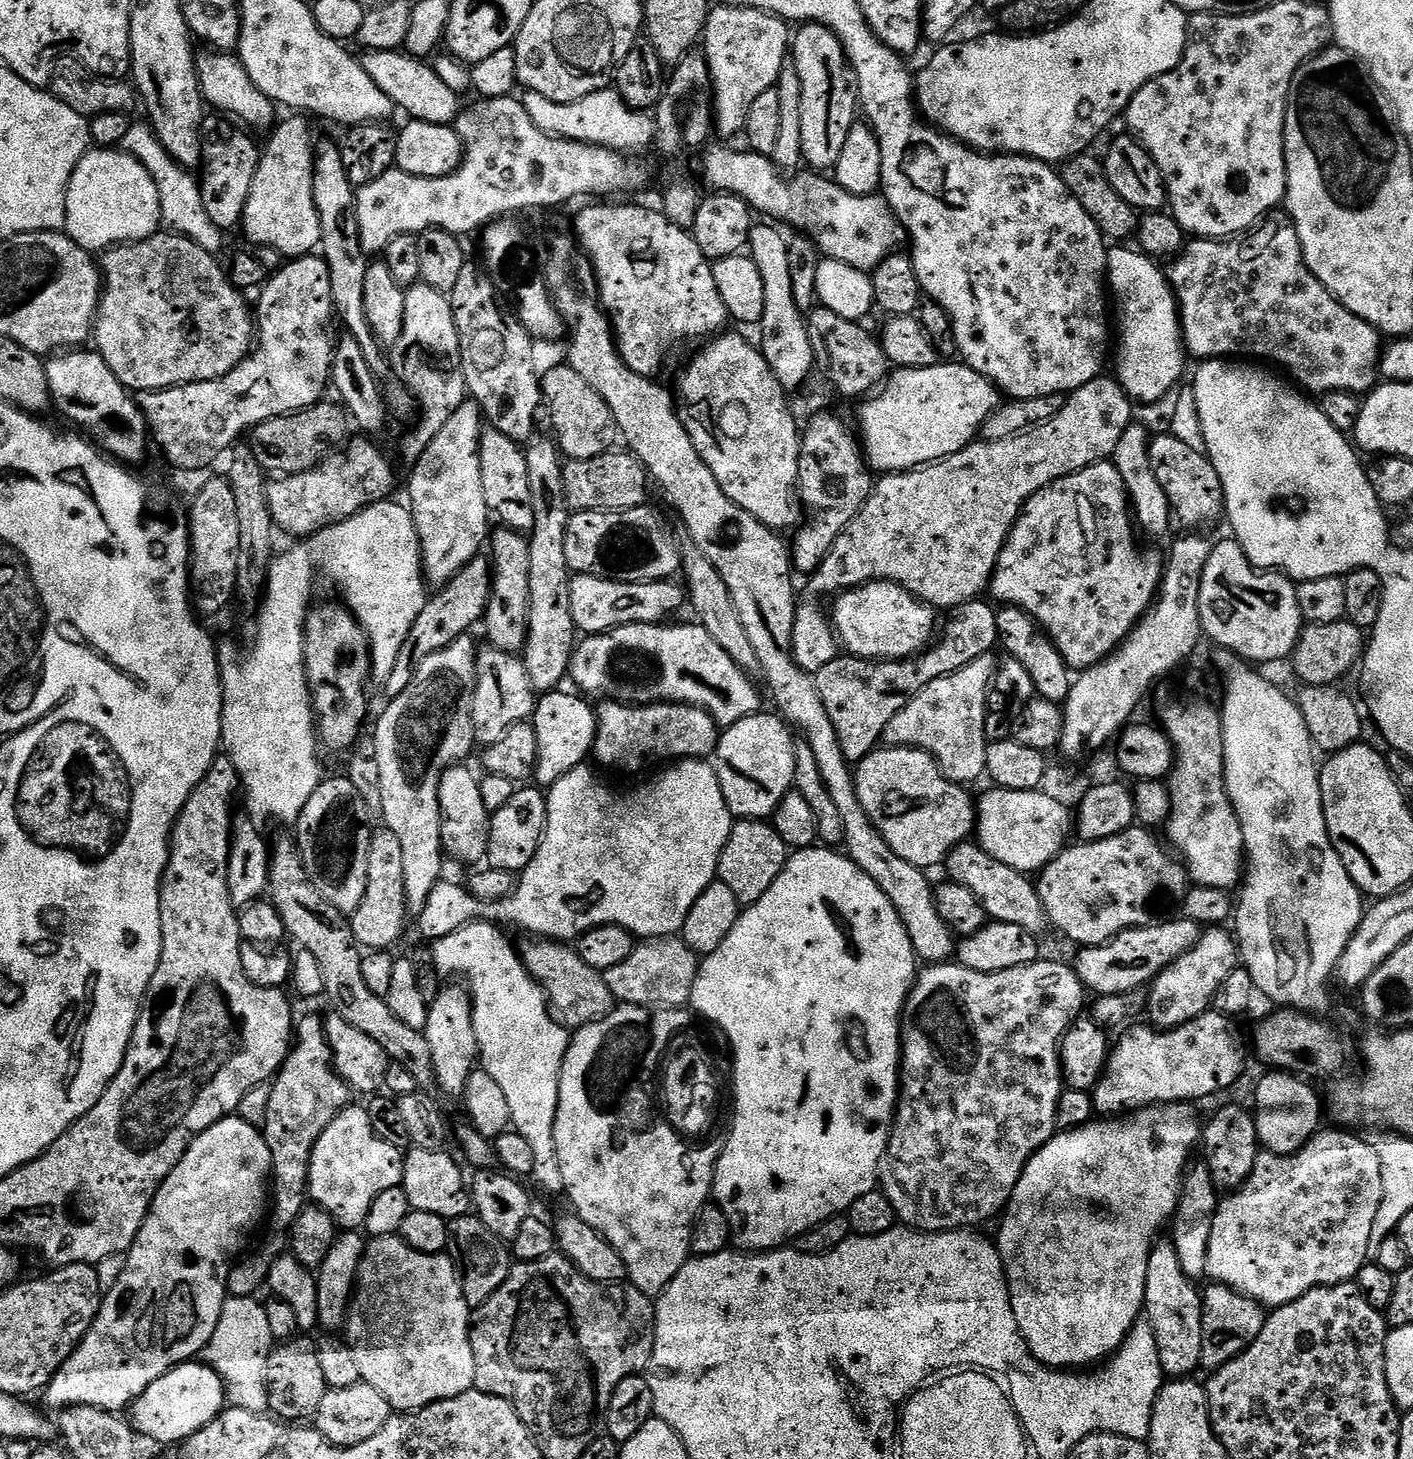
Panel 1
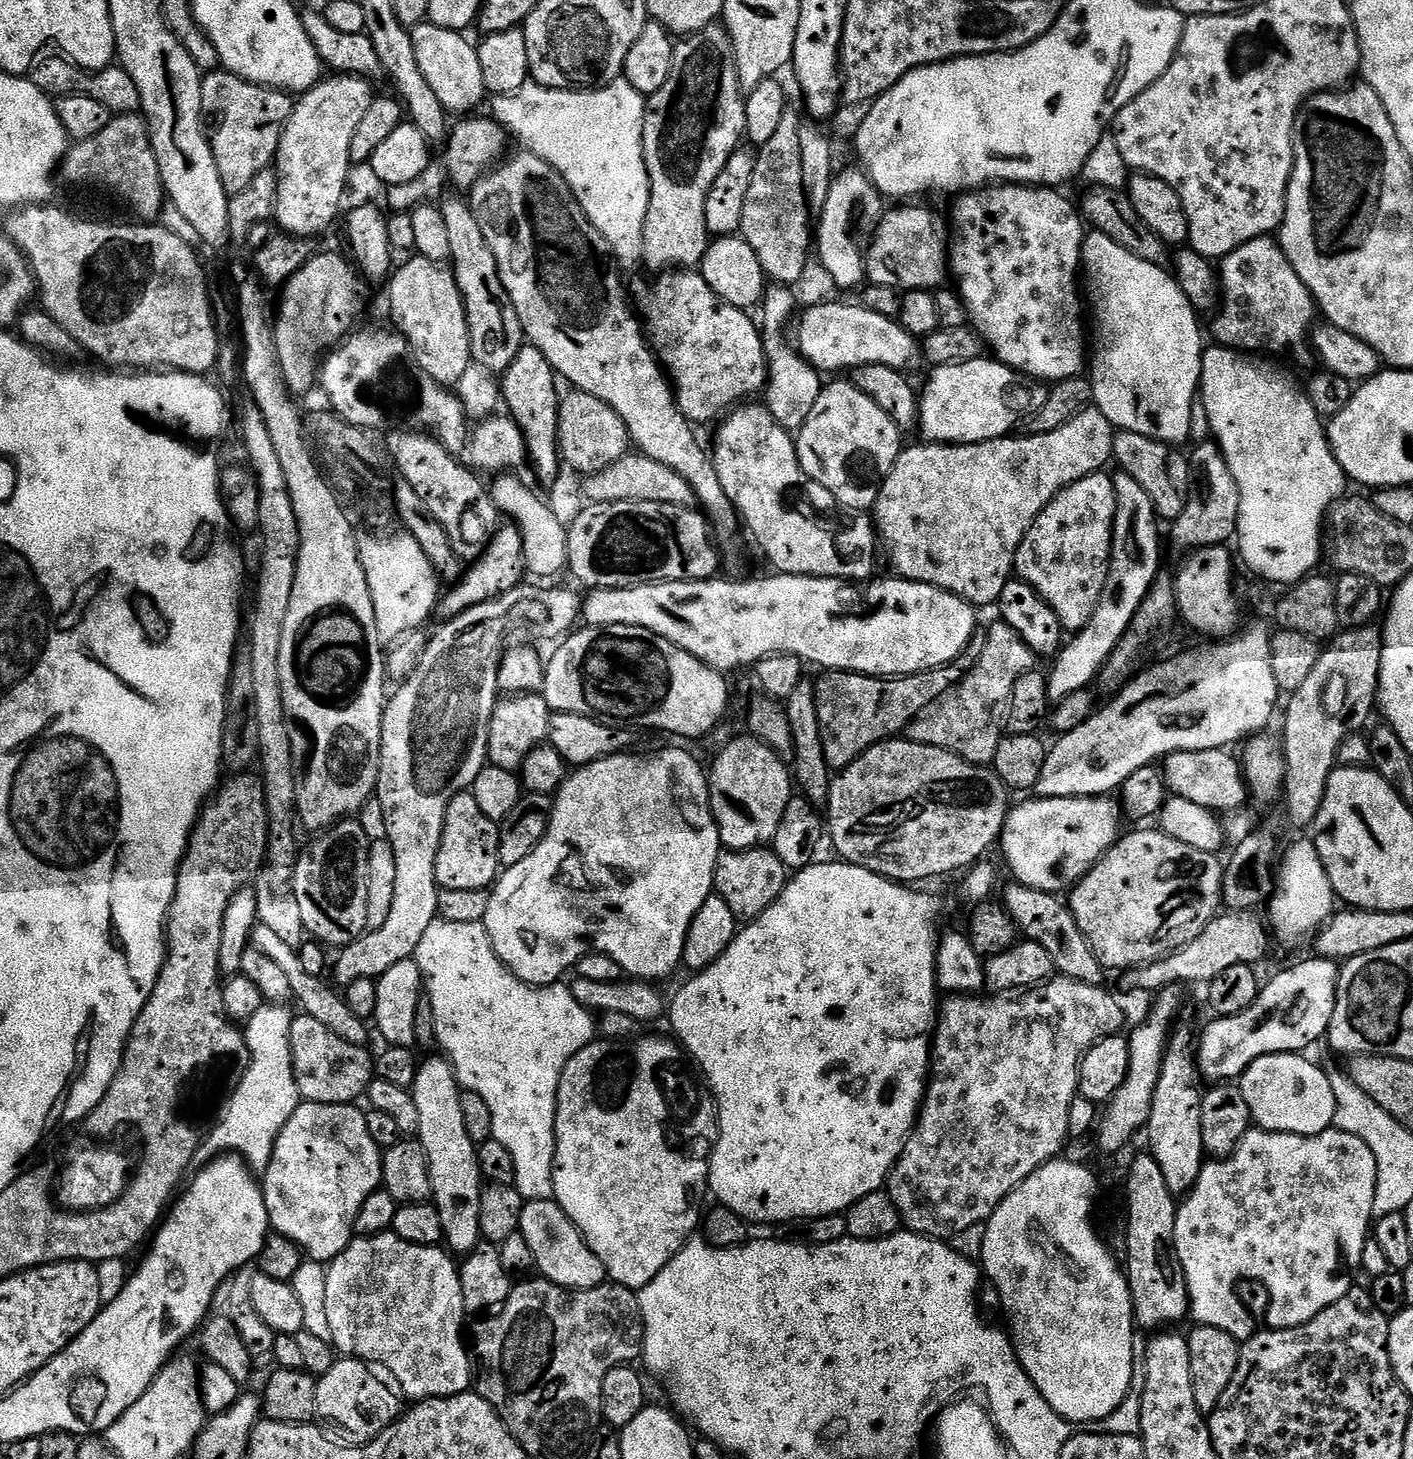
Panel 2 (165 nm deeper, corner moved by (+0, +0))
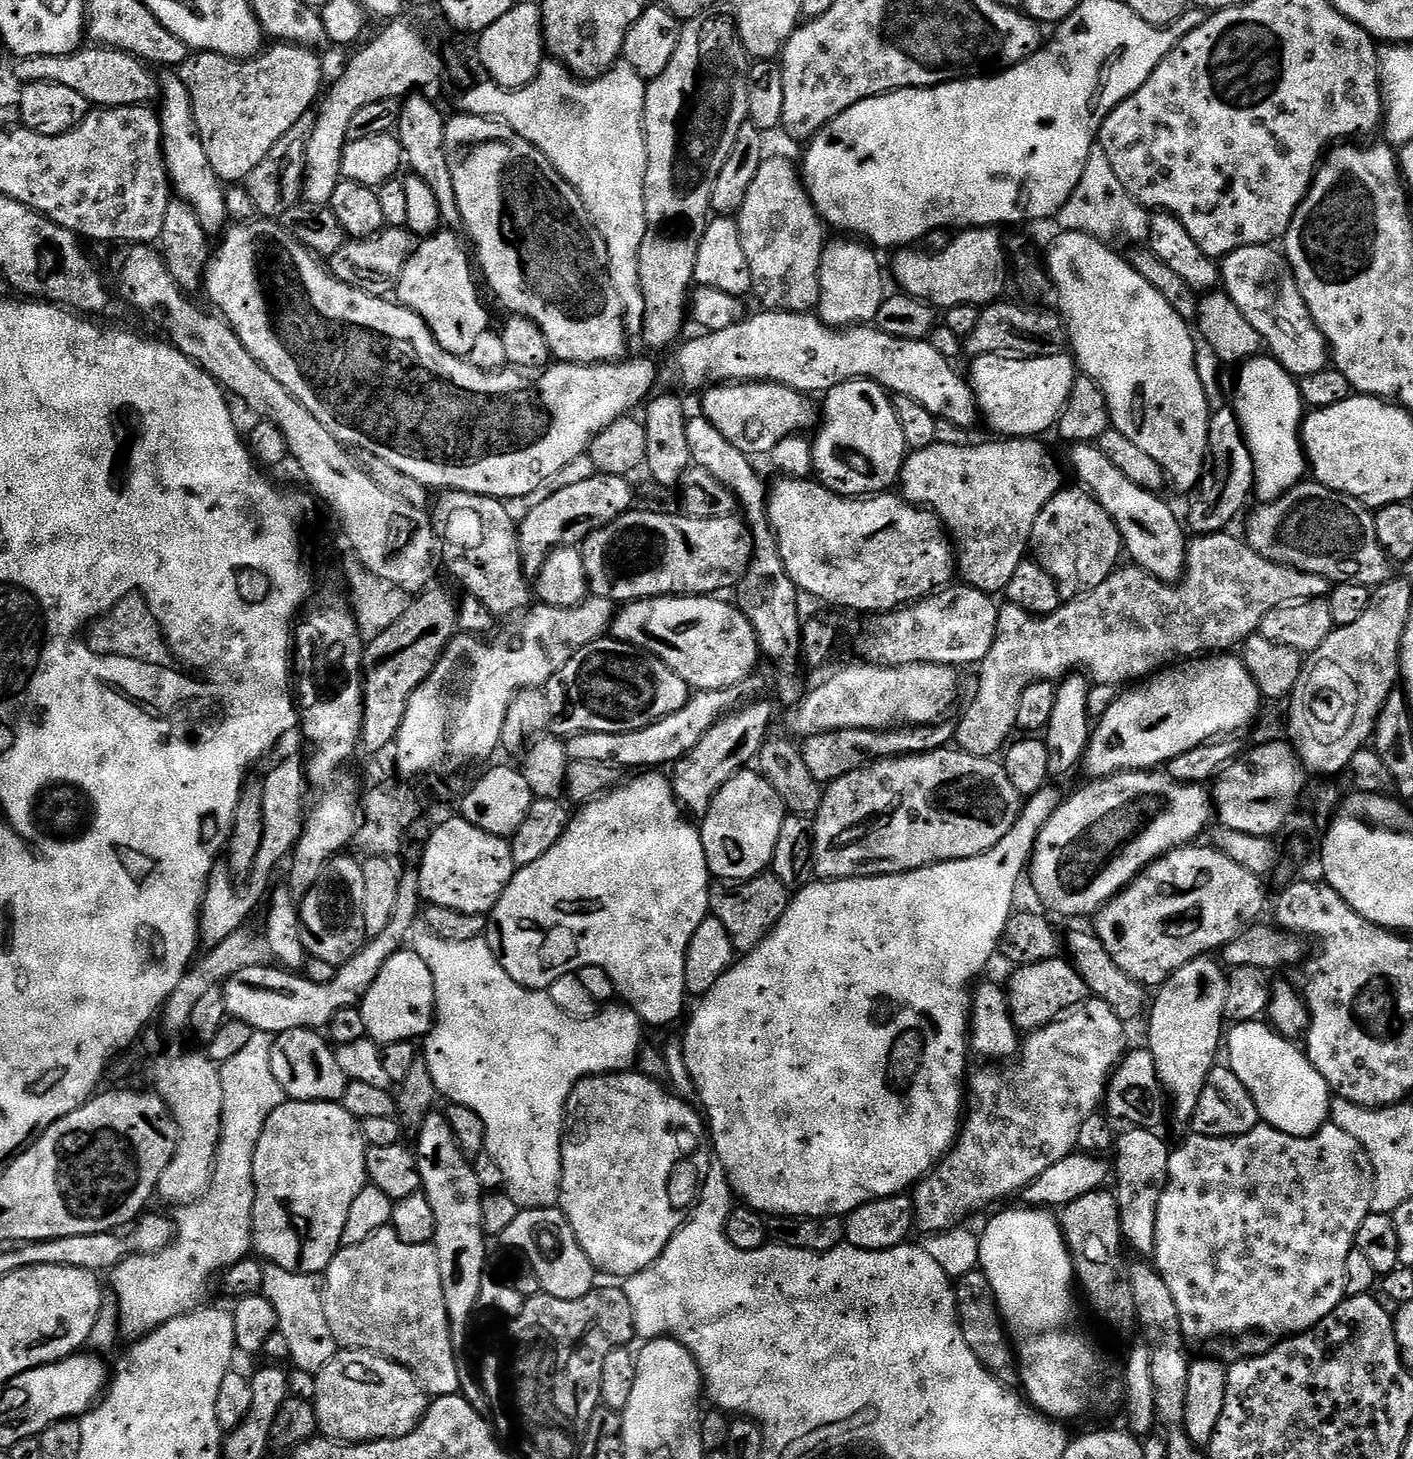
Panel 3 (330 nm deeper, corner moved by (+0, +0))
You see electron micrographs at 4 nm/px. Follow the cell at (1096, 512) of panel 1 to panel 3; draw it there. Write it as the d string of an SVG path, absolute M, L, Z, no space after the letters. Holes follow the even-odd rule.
M1079 487L1067 488L1050 498L1042 514L1038 514L1030 545L1031 555L1054 578L1064 602L1102 586L1109 574L1116 571L1116 559L1122 556L1120 532L1110 514L1106 514L1091 492Z

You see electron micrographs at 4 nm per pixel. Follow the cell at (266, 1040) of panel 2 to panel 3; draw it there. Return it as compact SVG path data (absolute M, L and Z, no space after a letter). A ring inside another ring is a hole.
M253 1031L250 1042L220 1065L222 1078L222 1130L216 1151L216 1168L208 1191L175 1209L174 1239L161 1252L128 1256L111 1268L110 1290L118 1298L120 1335L143 1338L159 1324L194 1312L205 1303L208 1283L234 1262L249 1259L252 1246L254 1150L266 1118L286 1099L270 1067L273 1037Z

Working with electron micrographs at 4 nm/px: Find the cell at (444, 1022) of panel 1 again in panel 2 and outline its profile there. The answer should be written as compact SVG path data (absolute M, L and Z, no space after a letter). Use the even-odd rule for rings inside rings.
M437 1058L437 1060L423 1061L420 1064L418 1074L414 1078L414 1086L410 1091L414 1098L414 1106L418 1106L418 1143L424 1147L424 1153L428 1159L430 1182L432 1183L431 1203L435 1204L438 1210L438 1218L442 1218L443 1243L453 1253L470 1253L482 1240L480 1235L482 1177L476 1157L478 1146L470 1138L470 1134L466 1134L466 1122L462 1119L462 1102L460 1101L462 1089L460 1083L456 1081L452 1065L443 1058Z

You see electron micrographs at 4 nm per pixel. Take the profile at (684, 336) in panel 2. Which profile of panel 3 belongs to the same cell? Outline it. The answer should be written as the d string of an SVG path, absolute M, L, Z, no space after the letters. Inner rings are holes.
M729 382L715 385L703 393L702 415L721 431L729 442L747 456L767 457L787 436L807 433L818 424L818 408L803 392L767 382Z

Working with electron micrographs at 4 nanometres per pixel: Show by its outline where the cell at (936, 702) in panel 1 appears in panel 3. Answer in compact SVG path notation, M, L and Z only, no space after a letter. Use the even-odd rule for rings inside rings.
M1224 530L1212 532L1208 536L1197 535L1196 541L1193 539L1188 545L1184 575L1175 584L1167 584L1135 566L1120 566L1109 574L1102 586L1077 596L1075 600L1061 603L1060 608L1049 616L1035 616L1017 604L1001 603L994 646L990 646L990 654L986 654L986 658L978 665L980 681L976 684L976 697L969 702L956 728L955 743L959 751L995 757L1017 731L1018 701L1022 699L1022 690L1026 690L1030 682L1056 682L1073 670L1087 674L1092 684L1124 686L1129 682L1140 682L1165 666L1201 654L1220 654L1235 649L1259 629L1262 618L1266 618L1266 613L1274 610L1274 606L1306 598L1327 597L1330 582L1326 578L1270 562L1241 537L1239 540L1236 536L1228 535L1232 534Z

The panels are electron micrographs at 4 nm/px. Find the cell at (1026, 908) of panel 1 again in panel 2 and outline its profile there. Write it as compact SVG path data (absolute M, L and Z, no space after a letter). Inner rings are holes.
M1015 882L1009 884L1002 897L1002 903L1012 921L1016 923L1019 935L1038 942L1038 946L1046 946L1059 975L1068 976L1078 982L1103 985L1106 970L1093 954L1082 930L1078 930L1078 922L1074 922L1074 914L1069 910L1067 903L1059 895L1050 892L1034 890Z

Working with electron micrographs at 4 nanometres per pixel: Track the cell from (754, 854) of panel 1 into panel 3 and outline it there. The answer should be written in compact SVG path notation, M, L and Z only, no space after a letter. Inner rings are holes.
M769 870L749 880L713 879L708 885L708 911L730 934L730 942L737 953L753 952L776 927L776 923L786 914L790 889Z

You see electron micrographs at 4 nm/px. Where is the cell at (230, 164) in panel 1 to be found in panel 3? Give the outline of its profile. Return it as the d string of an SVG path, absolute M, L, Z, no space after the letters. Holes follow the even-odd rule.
M281 43L272 47L276 48L269 47L247 60L196 52L178 69L190 92L202 146L206 146L206 158L210 158L214 174L228 186L247 181L250 170L270 154L274 142L278 142L302 114L313 111L312 103L316 95L317 100L321 95L324 68L313 49Z

